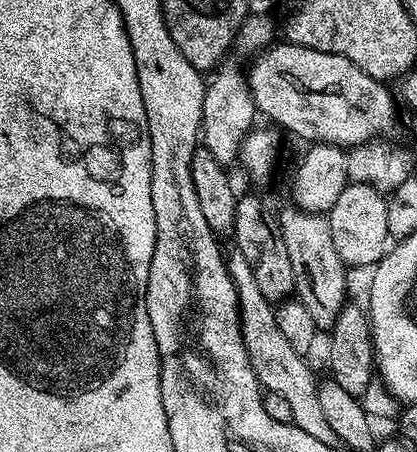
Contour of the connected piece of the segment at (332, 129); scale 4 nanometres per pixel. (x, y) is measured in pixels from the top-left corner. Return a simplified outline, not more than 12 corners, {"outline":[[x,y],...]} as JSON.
{"outline":[[276,42],[246,76],[255,110],[350,149],[397,99],[349,57]]}

